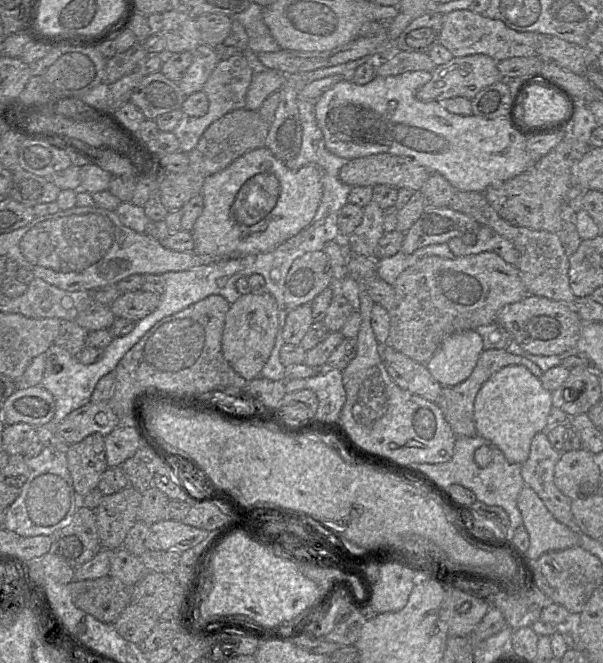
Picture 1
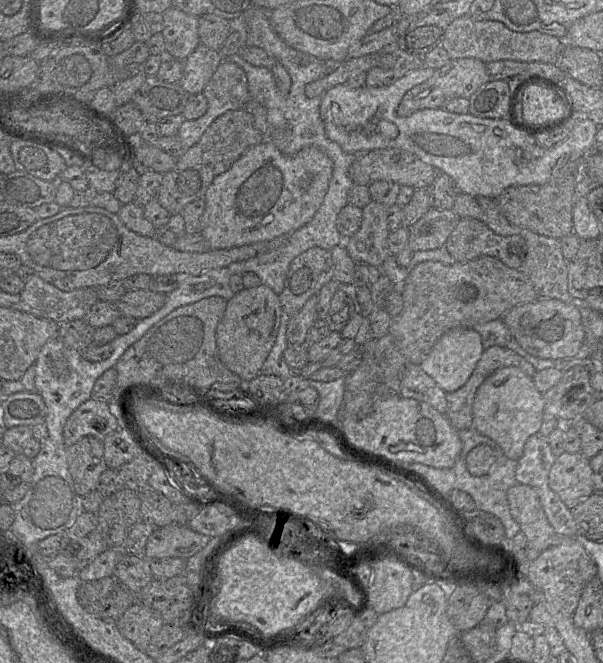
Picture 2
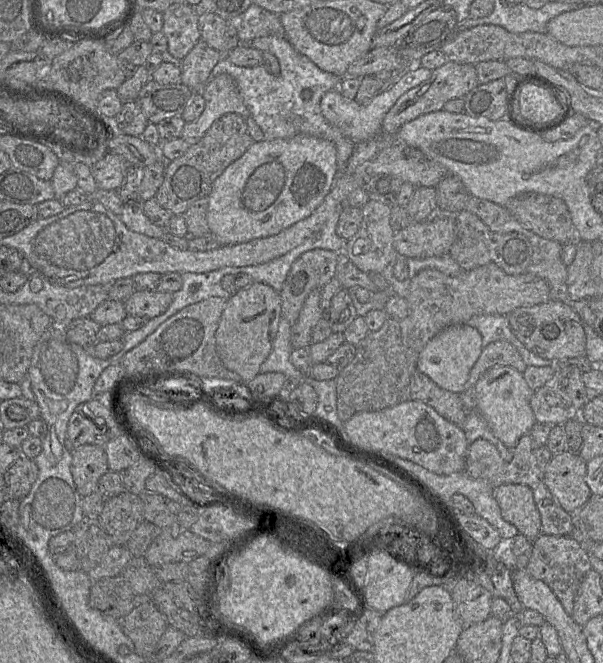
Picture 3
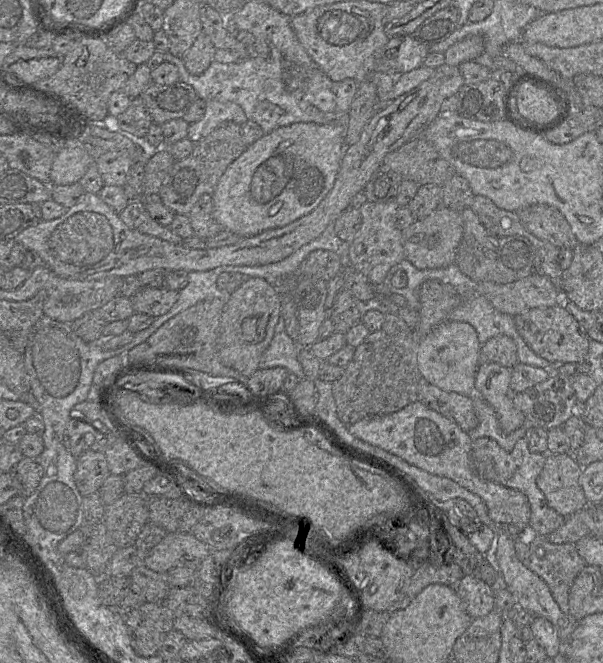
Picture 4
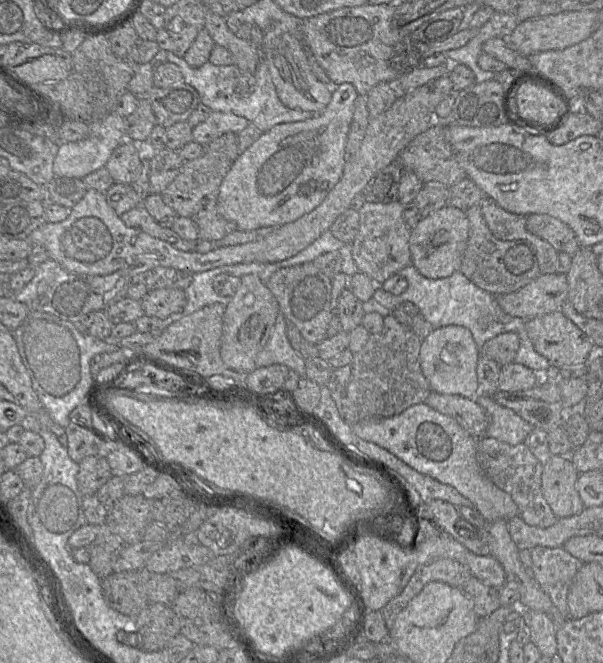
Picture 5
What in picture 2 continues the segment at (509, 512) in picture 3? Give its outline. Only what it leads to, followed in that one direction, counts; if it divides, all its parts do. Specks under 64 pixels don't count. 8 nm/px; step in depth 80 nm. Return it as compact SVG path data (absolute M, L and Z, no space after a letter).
M519 483L510 487L507 491L507 501L511 516L519 524L520 531L527 540L526 564L535 560L550 546L559 544L562 539L571 539L571 537L561 537L555 532L545 515L537 493L532 487Z

